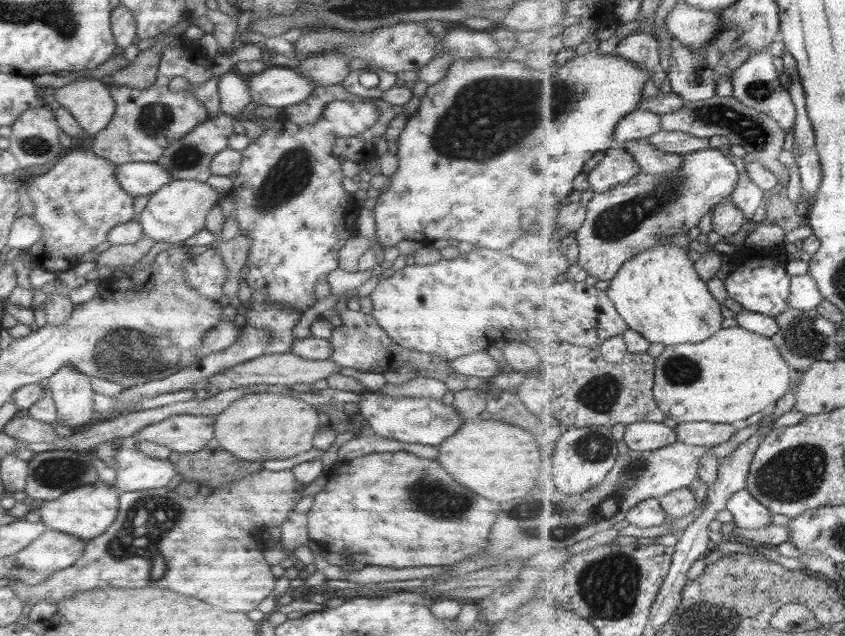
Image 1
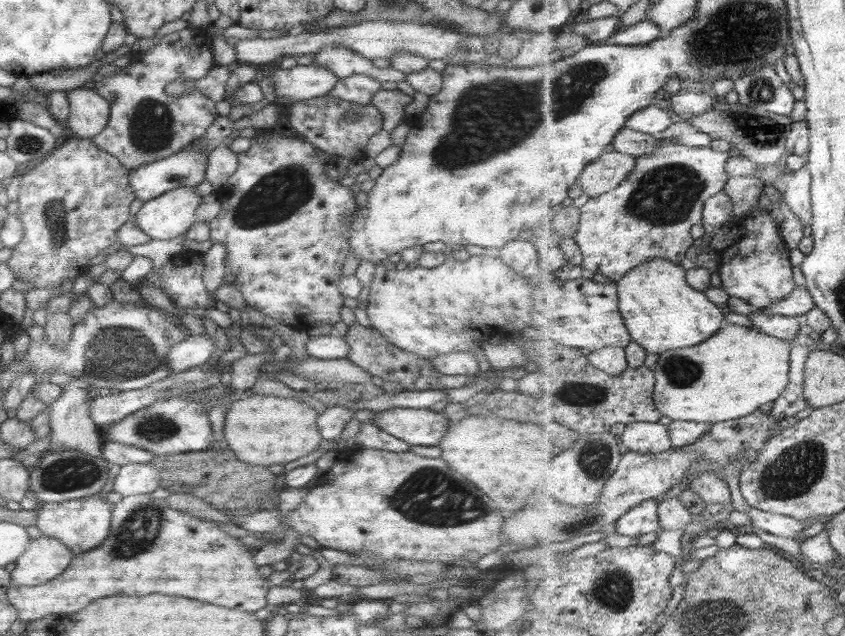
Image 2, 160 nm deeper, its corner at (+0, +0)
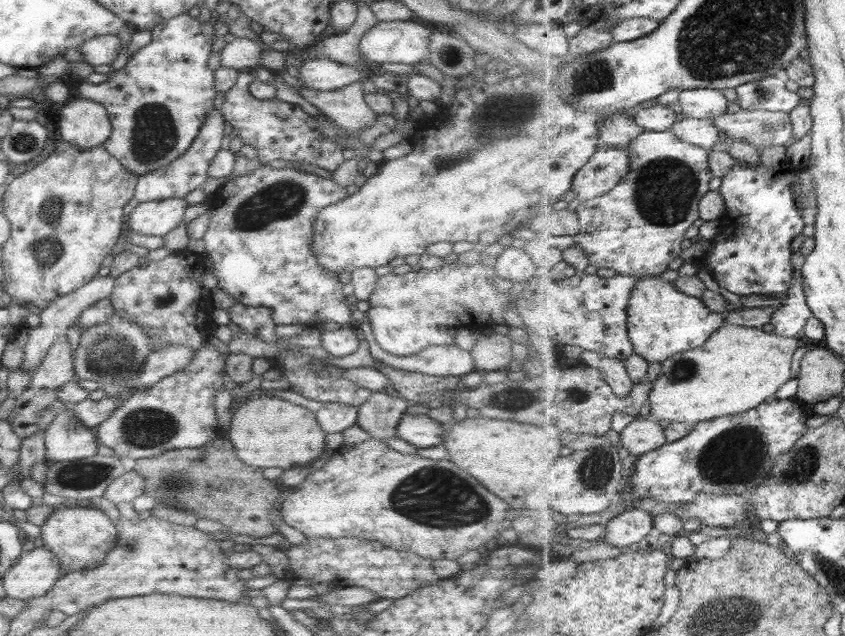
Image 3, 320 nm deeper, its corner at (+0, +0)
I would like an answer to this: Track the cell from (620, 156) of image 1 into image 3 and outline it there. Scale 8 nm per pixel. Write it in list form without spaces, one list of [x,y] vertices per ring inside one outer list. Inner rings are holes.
[[[603,145],[575,175],[572,203],[594,200],[611,192],[629,174],[631,157],[626,149]]]

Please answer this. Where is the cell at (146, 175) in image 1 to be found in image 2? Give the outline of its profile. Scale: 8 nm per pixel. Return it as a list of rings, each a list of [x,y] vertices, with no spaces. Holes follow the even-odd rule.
[[[177,151],[129,170],[128,183],[134,198],[146,201],[173,188],[194,188],[203,180],[205,169],[206,154],[203,151]]]

